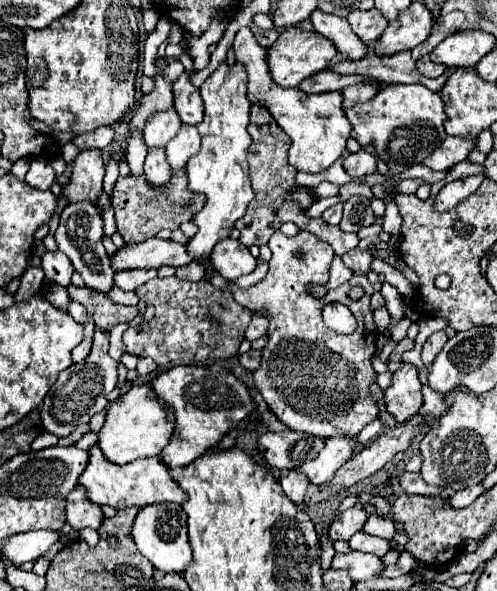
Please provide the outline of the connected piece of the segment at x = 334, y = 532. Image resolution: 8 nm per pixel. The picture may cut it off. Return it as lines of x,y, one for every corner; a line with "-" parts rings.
359,507
347,509
345,513
341,513
341,515
331,523
331,527
329,527
329,537
331,537
333,541
337,541
337,539
347,541
351,535
355,535
357,531
363,529
365,521
367,521
367,511
365,511
363,507
361,507
361,509
359,509

